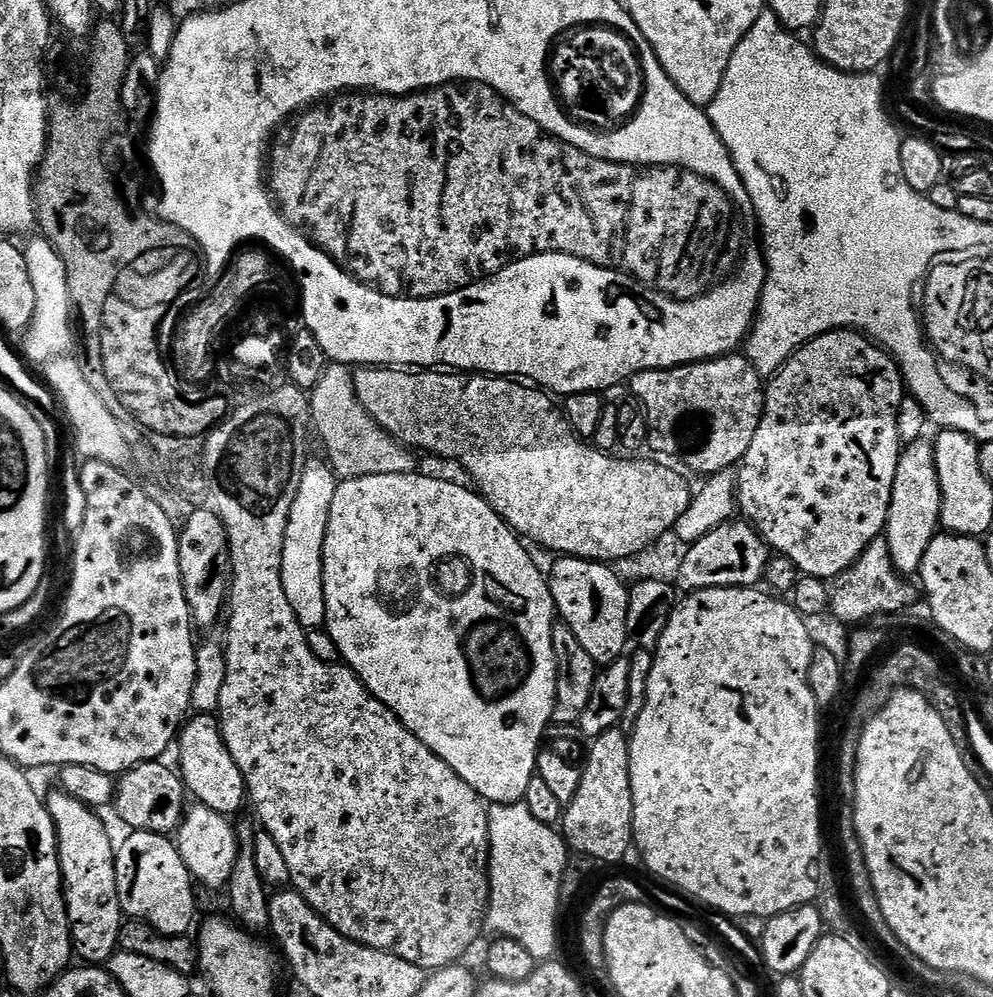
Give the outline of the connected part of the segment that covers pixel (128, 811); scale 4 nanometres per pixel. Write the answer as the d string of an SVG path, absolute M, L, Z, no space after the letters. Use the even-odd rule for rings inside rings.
M159 760L134 766L115 781L114 809L116 816L132 832L153 832L171 837L180 827L186 811L186 789L175 768L162 766Z

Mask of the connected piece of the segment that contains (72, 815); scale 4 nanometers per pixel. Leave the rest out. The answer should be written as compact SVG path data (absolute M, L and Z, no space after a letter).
M56 790L46 796L48 812L56 827L56 845L60 851L60 877L64 880L64 901L68 907L68 924L72 928L72 947L75 955L80 956L85 965L104 966L118 951L120 926L126 917L120 908L118 882L116 881L116 853L114 843L108 837L104 824L95 816L91 807L69 796L63 790Z

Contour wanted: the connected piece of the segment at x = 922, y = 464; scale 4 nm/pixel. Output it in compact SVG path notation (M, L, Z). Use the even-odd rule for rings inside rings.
M923 438L901 451L890 498L886 539L890 546L890 558L901 576L912 578L919 573L922 558L940 527L940 483L934 462L934 444L931 439Z

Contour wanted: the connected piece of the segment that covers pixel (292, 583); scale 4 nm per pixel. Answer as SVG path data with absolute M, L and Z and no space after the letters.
M323 459L312 460L303 465L294 485L290 518L284 531L284 549L282 550L282 586L294 614L305 630L321 627L324 624L326 604L324 602L324 575L322 558L324 557L324 539L330 514L330 502L334 502L334 490L338 477Z

